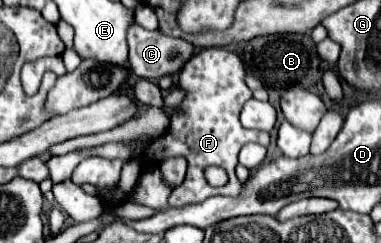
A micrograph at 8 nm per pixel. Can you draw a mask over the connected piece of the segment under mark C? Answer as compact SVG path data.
M136 23L128 31L128 45L130 69L144 79L176 75L194 55L192 43L168 37L160 31L146 31Z

